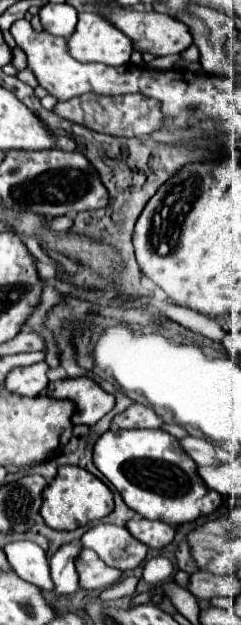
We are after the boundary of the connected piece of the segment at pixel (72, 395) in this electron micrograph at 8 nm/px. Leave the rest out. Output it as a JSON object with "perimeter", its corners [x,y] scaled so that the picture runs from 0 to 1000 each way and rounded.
{"perimeter":[[[369,603],[253,606],[228,613],[203,613],[195,632],[228,638],[295,638],[320,651],[320,667],[303,674],[328,680],[394,680],[477,648],[477,635],[436,629]]]}

